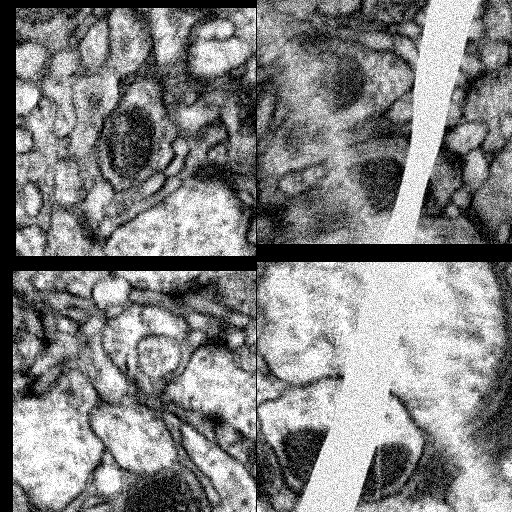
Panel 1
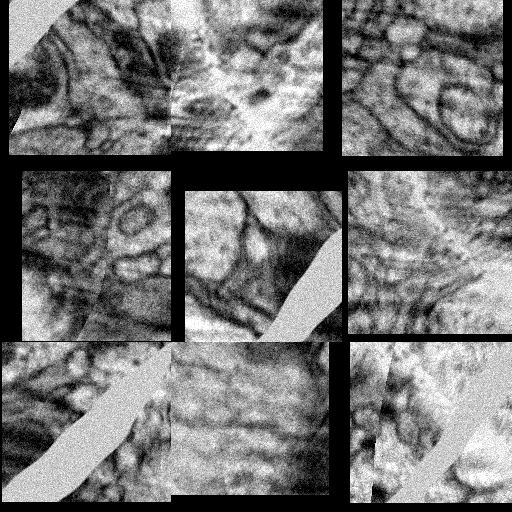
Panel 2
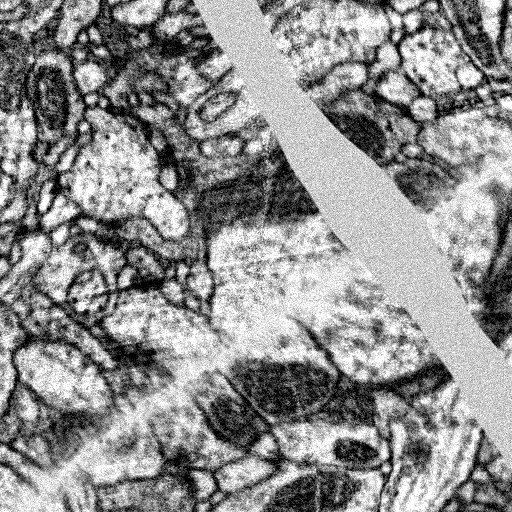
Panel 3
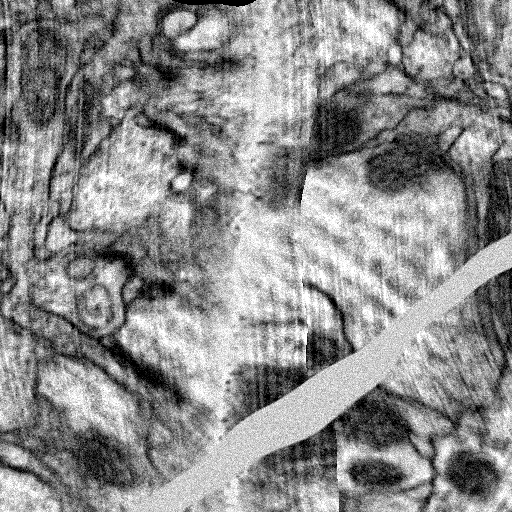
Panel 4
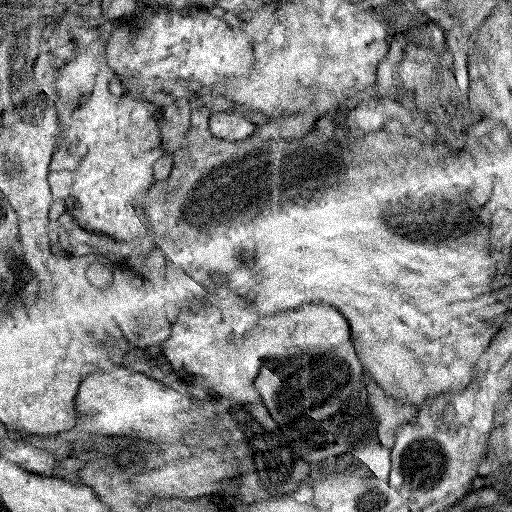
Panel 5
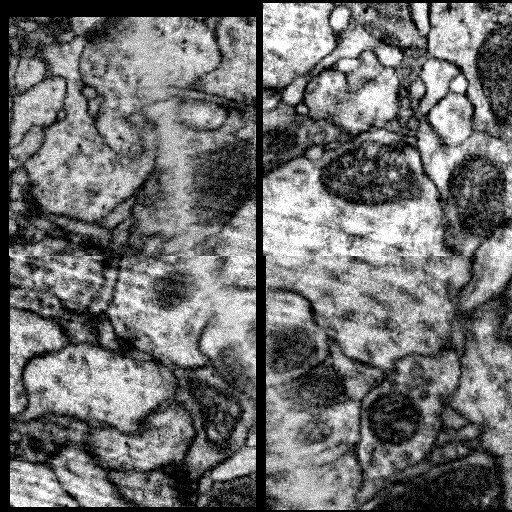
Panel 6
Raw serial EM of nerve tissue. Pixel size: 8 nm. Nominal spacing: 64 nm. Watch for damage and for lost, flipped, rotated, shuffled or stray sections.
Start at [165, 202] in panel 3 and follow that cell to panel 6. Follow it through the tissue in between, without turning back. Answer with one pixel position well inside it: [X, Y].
[74, 175]

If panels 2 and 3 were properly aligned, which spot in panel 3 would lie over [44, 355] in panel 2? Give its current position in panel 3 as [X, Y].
[353, 40]

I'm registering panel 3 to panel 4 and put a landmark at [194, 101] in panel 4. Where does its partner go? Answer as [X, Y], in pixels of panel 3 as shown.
[150, 85]

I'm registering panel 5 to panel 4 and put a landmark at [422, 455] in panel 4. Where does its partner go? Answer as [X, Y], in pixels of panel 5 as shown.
[383, 449]

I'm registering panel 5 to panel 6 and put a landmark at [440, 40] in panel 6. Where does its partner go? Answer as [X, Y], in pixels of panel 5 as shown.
[481, 99]

